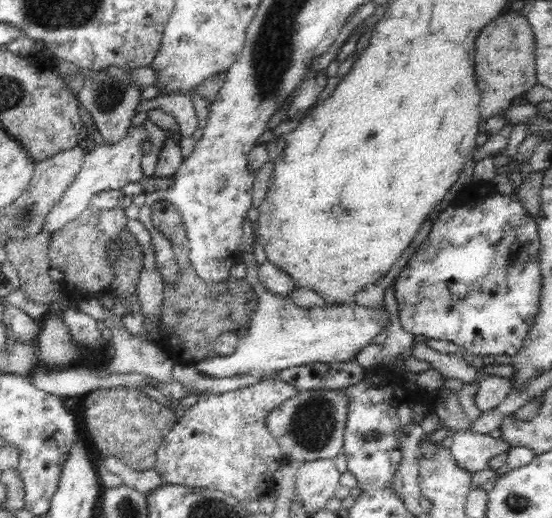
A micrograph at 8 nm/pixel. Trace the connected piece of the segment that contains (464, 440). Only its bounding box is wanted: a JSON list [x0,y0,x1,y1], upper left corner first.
[450,430,511,474]

